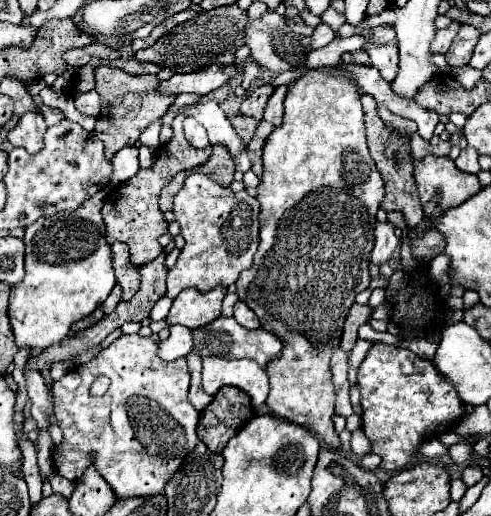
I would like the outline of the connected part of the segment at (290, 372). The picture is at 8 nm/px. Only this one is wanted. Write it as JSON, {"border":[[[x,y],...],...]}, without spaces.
{"border":[[[307,70],[303,72],[303,76],[293,82],[289,86],[287,98],[285,98],[285,116],[283,116],[283,124],[279,128],[275,128],[271,132],[271,136],[267,138],[265,146],[263,146],[263,174],[261,174],[261,184],[257,188],[257,200],[261,204],[261,212],[259,212],[259,222],[261,222],[261,232],[259,232],[259,248],[253,256],[253,264],[249,270],[241,272],[239,280],[237,280],[237,294],[239,298],[257,314],[257,318],[261,320],[261,326],[269,332],[273,332],[281,344],[283,344],[283,352],[277,354],[277,358],[273,358],[273,362],[269,362],[269,366],[265,366],[269,380],[271,380],[271,392],[267,396],[267,406],[269,410],[279,416],[285,418],[293,424],[305,426],[309,430],[313,430],[317,436],[321,436],[321,440],[331,448],[331,450],[339,450],[341,448],[341,440],[335,432],[333,420],[333,406],[335,406],[335,394],[333,394],[333,384],[331,384],[331,370],[329,370],[329,358],[333,354],[333,348],[339,346],[339,338],[343,332],[343,322],[345,316],[355,300],[355,296],[369,288],[371,276],[369,276],[369,254],[373,250],[375,244],[375,212],[379,210],[379,204],[383,200],[383,178],[367,150],[367,140],[365,140],[365,128],[363,128],[363,108],[359,102],[359,90],[357,86],[343,78],[343,76],[335,76],[331,70]]]}

